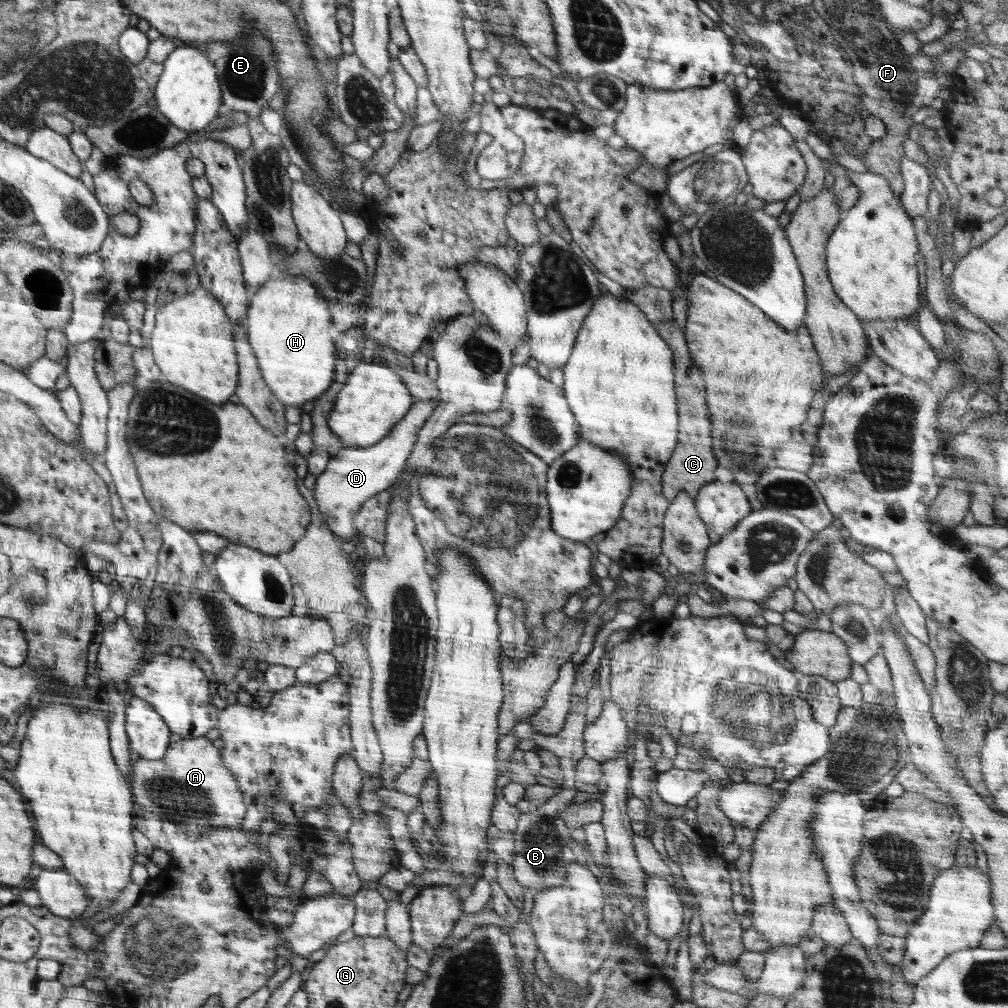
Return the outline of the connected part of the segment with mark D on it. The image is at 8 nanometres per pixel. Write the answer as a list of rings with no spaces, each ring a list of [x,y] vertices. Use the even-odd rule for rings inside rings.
[[[415,400],[406,416],[397,422],[380,442],[367,448],[344,446],[333,459],[328,459],[328,463],[321,471],[317,472],[319,478],[313,492],[323,518],[322,524],[329,528],[340,542],[357,543],[358,533],[351,515],[356,515],[356,511],[362,507],[362,502],[368,501],[398,482],[407,458],[415,447],[417,432],[437,406],[433,400]]]

